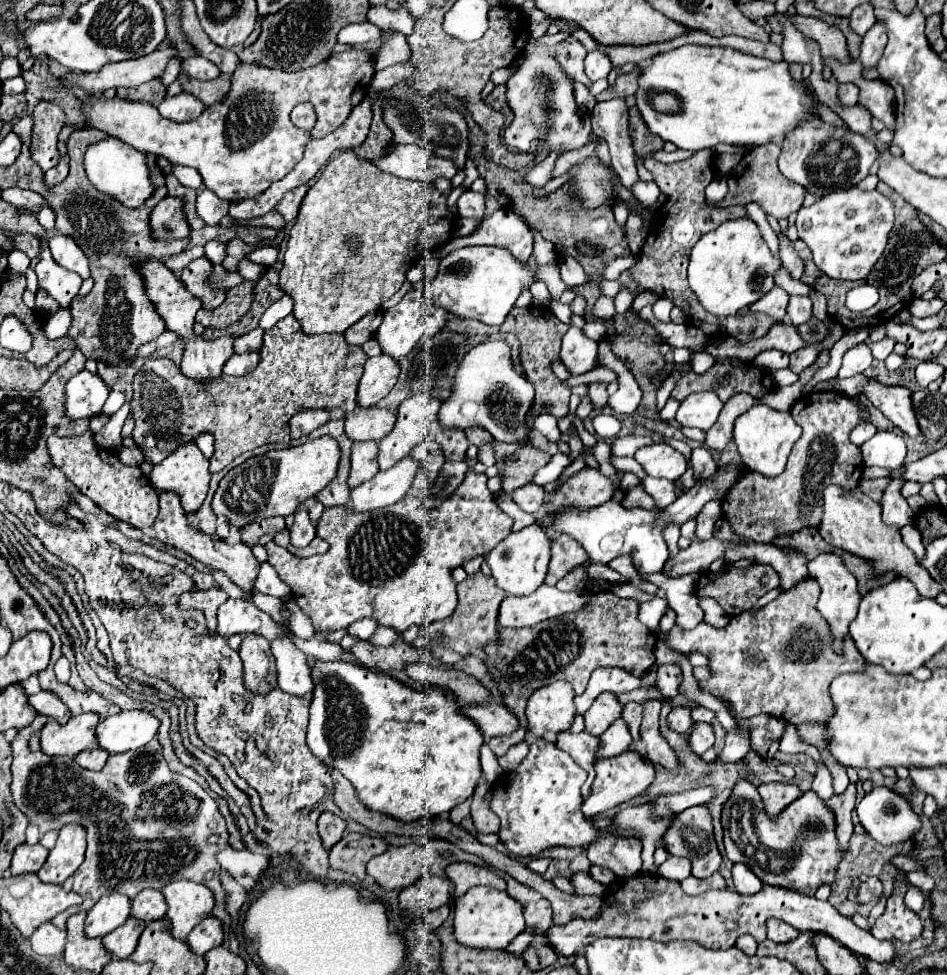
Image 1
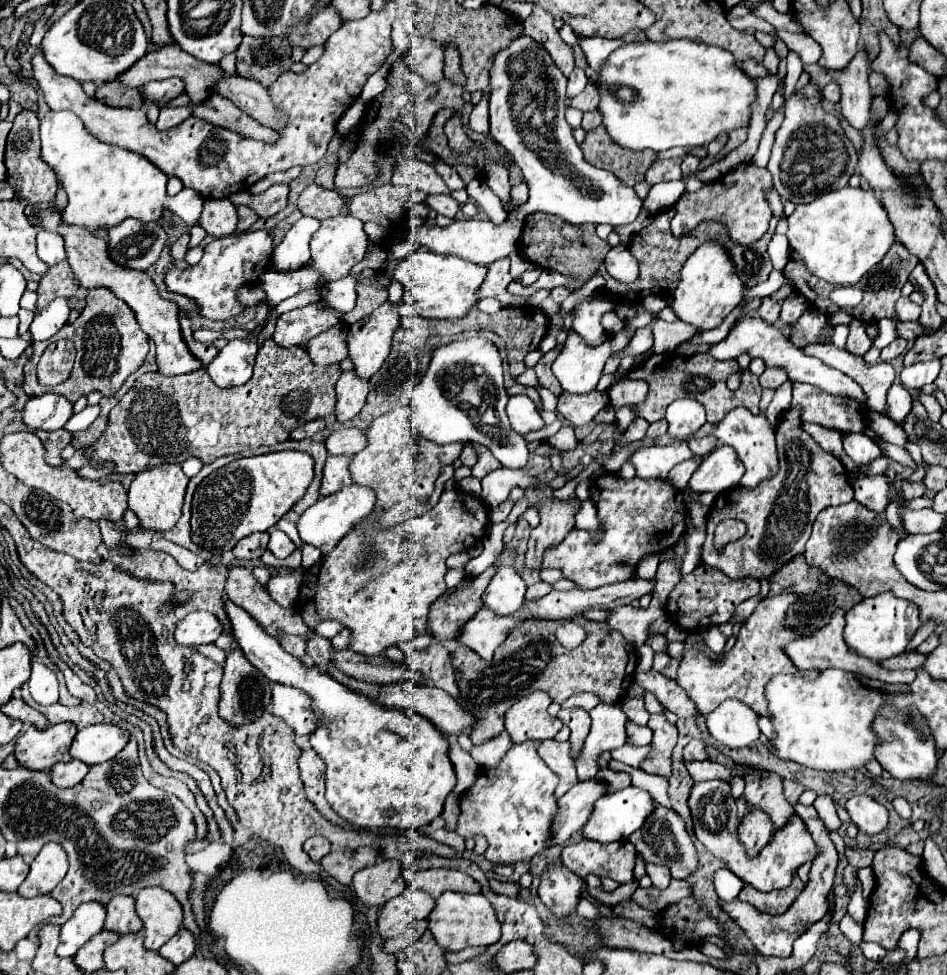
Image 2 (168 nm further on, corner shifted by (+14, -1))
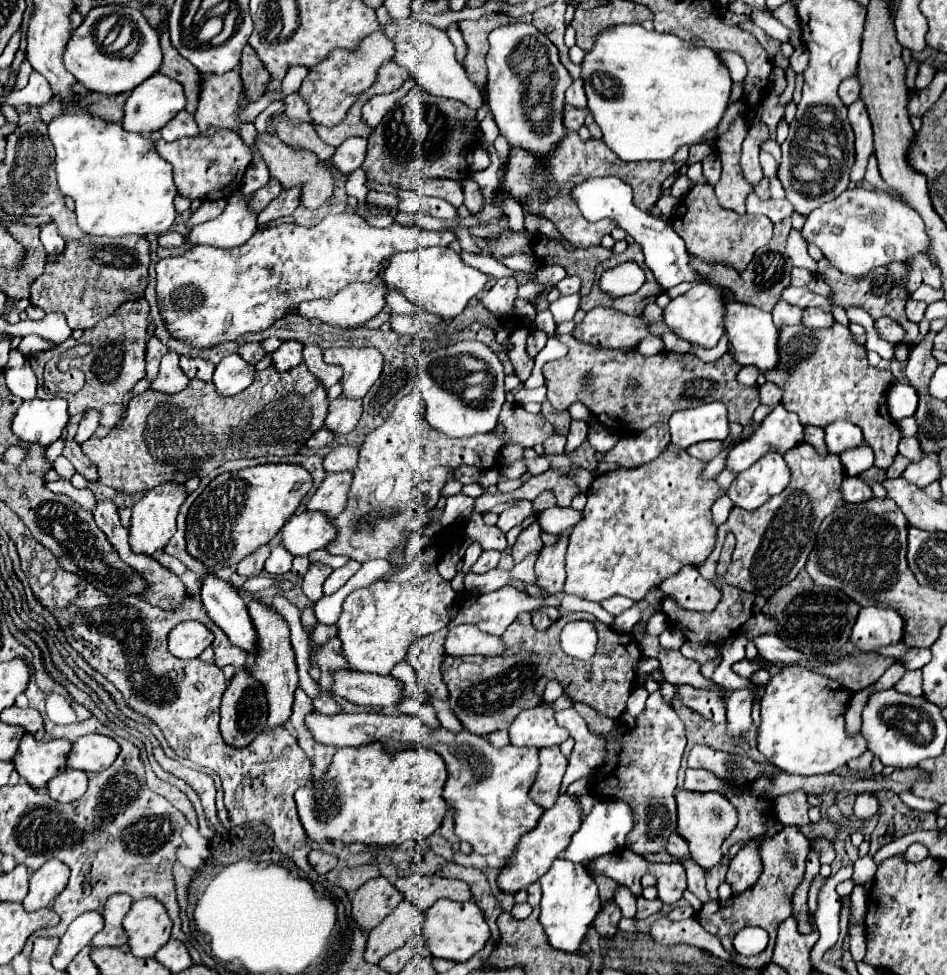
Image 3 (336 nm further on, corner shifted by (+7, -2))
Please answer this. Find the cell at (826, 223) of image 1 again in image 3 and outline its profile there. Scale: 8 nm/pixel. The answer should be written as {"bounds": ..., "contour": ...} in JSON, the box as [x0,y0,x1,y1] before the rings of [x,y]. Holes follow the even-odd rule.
{"bounds":[801,188,929,276],"contour":[[[865,188],[845,190],[841,196],[821,204],[821,208],[815,208],[807,216],[801,234],[809,244],[815,244],[823,252],[823,256],[829,260],[833,268],[849,276],[865,276],[877,266],[885,266],[891,262],[907,262],[917,252],[925,254],[929,246],[929,236],[925,234],[923,220],[913,208],[909,208],[899,198],[883,190],[865,190]]]}

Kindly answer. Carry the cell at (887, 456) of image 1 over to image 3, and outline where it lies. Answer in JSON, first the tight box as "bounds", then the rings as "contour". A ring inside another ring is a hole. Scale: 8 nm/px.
{"bounds":[825,420,863,454],"contour":[[[837,420],[825,428],[825,442],[831,454],[841,454],[849,448],[855,448],[857,444],[863,444],[863,432],[845,420]]]}

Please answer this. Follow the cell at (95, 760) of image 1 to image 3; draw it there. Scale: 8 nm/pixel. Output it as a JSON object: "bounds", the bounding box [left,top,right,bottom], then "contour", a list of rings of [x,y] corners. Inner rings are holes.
{"bounds":[47,768,89,802],"contour":[[[67,768],[63,774],[59,774],[53,780],[49,780],[47,790],[49,790],[53,800],[73,802],[73,800],[77,800],[77,798],[81,798],[85,794],[87,782],[89,782],[89,778],[87,778],[85,772]]]}

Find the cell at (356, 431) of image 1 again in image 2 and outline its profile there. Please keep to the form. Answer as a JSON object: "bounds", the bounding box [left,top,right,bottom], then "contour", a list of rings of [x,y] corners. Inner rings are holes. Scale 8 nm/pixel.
{"bounds":[326,429,366,455],"contour":[[[340,429],[334,431],[326,439],[326,449],[330,455],[356,455],[366,445],[366,433],[354,429]]]}

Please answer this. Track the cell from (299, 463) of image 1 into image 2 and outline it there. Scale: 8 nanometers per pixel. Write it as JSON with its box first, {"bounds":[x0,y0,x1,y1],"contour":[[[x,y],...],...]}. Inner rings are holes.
{"bounds":[192,451,314,559],"contour":[[[280,451],[246,457],[210,473],[194,491],[192,499],[192,541],[214,559],[228,555],[234,545],[256,531],[268,531],[296,501],[302,499],[314,477],[314,461],[308,453]]]}

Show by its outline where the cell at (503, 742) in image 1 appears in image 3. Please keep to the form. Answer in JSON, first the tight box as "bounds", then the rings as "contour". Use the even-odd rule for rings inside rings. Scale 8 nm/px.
{"bounds":[441,612,641,736],"contour":[[[521,612],[505,630],[503,640],[509,648],[503,656],[445,656],[441,672],[451,694],[451,710],[469,732],[487,736],[495,730],[509,728],[521,710],[543,704],[545,700],[535,692],[535,686],[539,678],[549,678],[559,682],[565,696],[571,700],[583,702],[609,718],[619,718],[625,712],[627,698],[637,680],[633,668],[641,660],[641,650],[637,642],[631,646],[631,634],[613,632],[611,626],[599,620],[593,620],[593,624],[597,626],[599,644],[595,656],[587,662],[567,656],[559,646],[559,632],[565,626],[565,616],[555,620],[547,630],[537,630],[529,612]]]}

